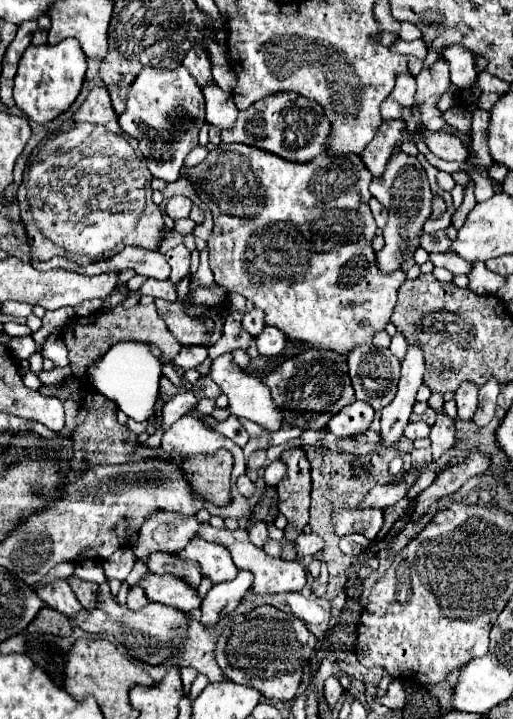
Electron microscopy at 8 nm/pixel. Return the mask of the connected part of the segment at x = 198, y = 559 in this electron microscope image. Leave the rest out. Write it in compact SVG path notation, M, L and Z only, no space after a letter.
M194 536L188 546L180 552L174 552L176 558L180 560L192 560L200 566L200 572L204 578L208 578L212 584L220 584L220 582L228 582L234 580L238 570L232 564L230 554L226 552L224 546L220 544L212 544L206 542L200 536Z

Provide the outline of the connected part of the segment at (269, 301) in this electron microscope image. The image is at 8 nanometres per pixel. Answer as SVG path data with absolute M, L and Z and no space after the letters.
M218 144L216 148L212 148L208 152L204 162L200 162L196 166L184 166L180 174L192 182L200 200L210 208L210 212L214 216L214 228L212 228L212 234L208 238L208 256L210 256L210 268L214 272L216 284L228 288L228 292L242 294L248 302L254 304L254 308L262 310L266 326L280 328L288 342L300 342L300 344L306 344L314 350L334 350L340 356L348 356L360 344L372 344L374 334L382 332L386 328L386 324L392 316L392 310L396 306L396 290L406 280L406 274L402 270L392 272L392 274L380 274L376 268L376 256L374 256L374 250L370 248L370 242L372 242L374 232L376 232L376 222L374 222L370 208L368 208L368 200L372 198L372 194L368 190L368 184L372 182L372 174L366 170L360 156L330 158L324 154L322 158L316 158L312 162L296 164L296 162L288 162L276 154L264 152L264 150L254 148L254 146Z

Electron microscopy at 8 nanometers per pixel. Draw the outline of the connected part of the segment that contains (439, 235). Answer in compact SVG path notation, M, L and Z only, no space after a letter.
M448 226L444 230L438 230L436 234L424 234L422 236L422 248L426 252L446 252L448 250L448 244L456 238L456 228L454 226Z

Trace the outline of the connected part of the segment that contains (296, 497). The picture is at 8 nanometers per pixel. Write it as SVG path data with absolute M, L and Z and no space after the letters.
M302 448L286 450L280 460L286 464L286 476L276 486L278 490L278 510L286 516L288 526L284 528L286 540L296 544L296 538L302 534L308 524L310 510L310 464Z

